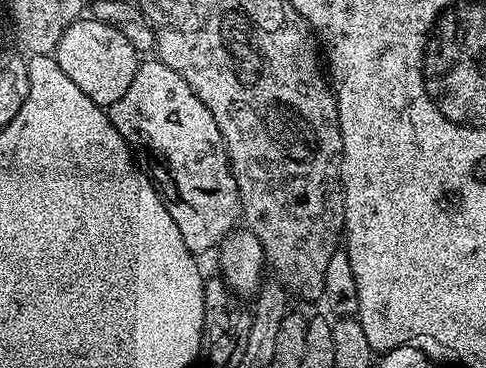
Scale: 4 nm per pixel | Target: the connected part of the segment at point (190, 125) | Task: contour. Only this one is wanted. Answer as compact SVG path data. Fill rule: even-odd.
M142 60L139 61L136 76L132 76L132 84L128 84L128 92L124 92L116 104L108 107L108 113L116 132L120 132L126 145L157 186L162 201L166 203L166 211L172 220L176 220L176 228L180 228L180 236L190 253L202 256L205 250L213 251L224 235L239 225L240 207L236 180L230 171L230 159L226 156L226 145L222 143L212 112L204 108L196 92L192 92L192 88L188 88L186 81L172 72L172 68L157 60Z

